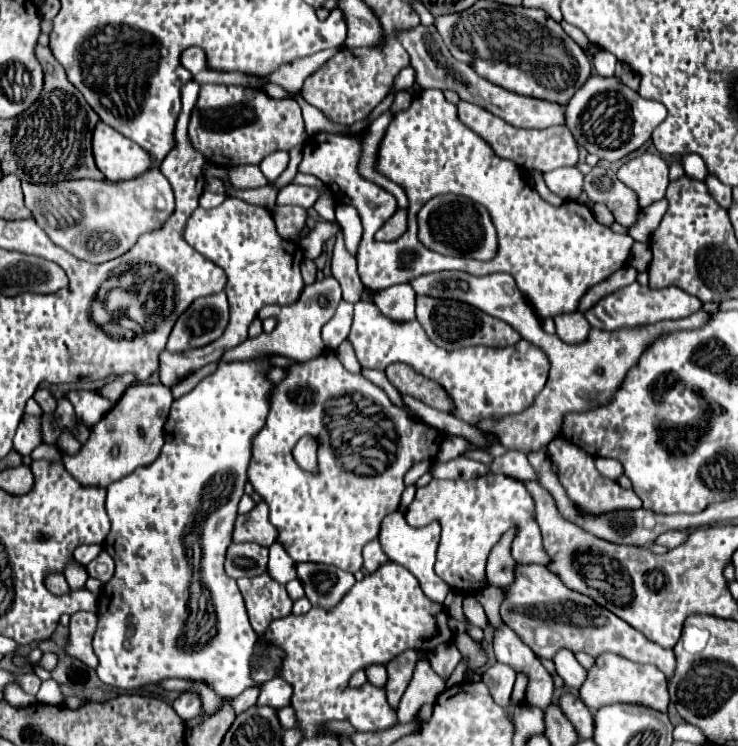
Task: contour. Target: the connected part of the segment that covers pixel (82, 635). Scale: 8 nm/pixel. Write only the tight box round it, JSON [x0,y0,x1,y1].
[66,612,98,668]

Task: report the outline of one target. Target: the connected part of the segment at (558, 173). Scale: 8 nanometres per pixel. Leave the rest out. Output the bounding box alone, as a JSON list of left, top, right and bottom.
[544,166,584,200]

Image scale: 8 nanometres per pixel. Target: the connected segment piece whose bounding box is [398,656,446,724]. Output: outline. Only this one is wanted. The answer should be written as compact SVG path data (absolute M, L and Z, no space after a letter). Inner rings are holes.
M422 656L416 666L414 666L414 674L412 680L398 704L398 720L402 724L406 724L422 704L430 702L434 704L438 694L446 688L446 684L442 682L442 678L432 670L430 662L426 656Z

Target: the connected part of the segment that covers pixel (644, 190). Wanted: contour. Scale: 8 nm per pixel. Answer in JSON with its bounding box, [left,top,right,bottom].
[618,152,668,208]

